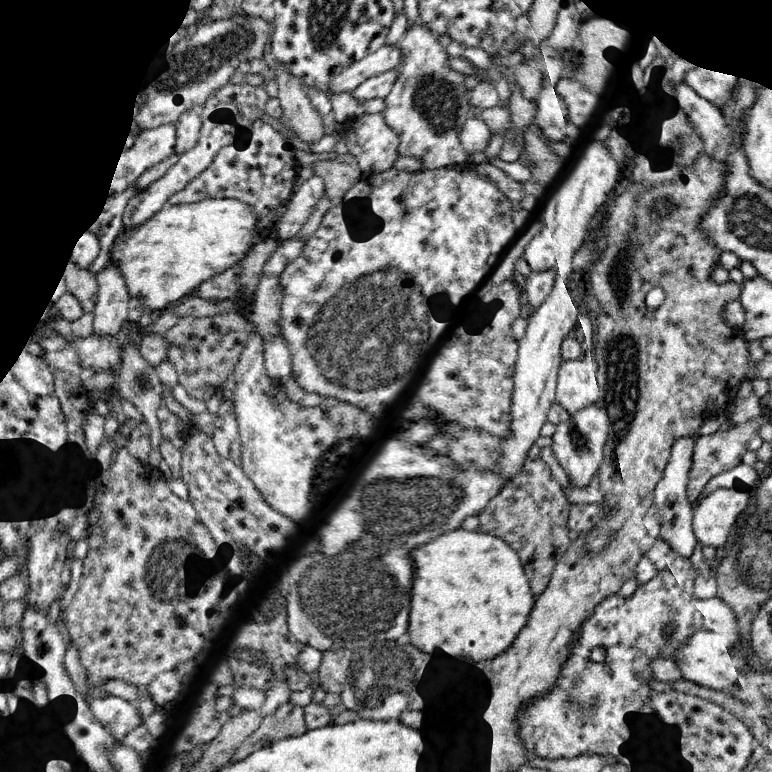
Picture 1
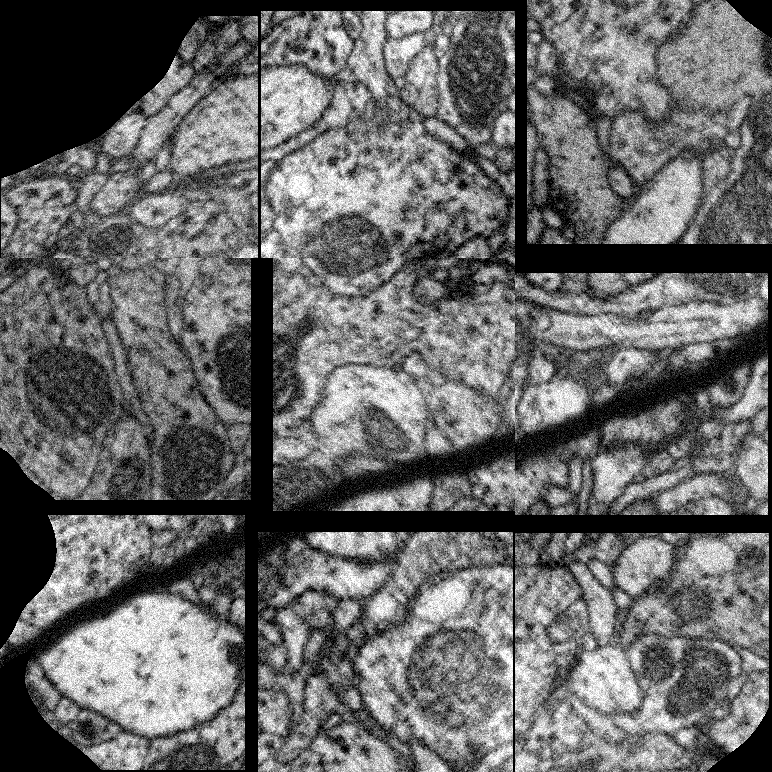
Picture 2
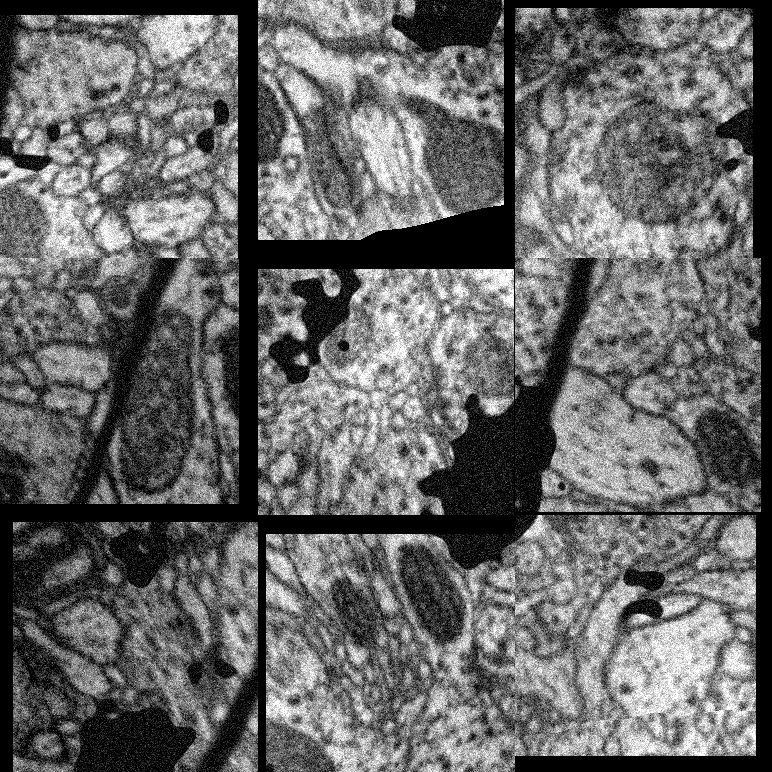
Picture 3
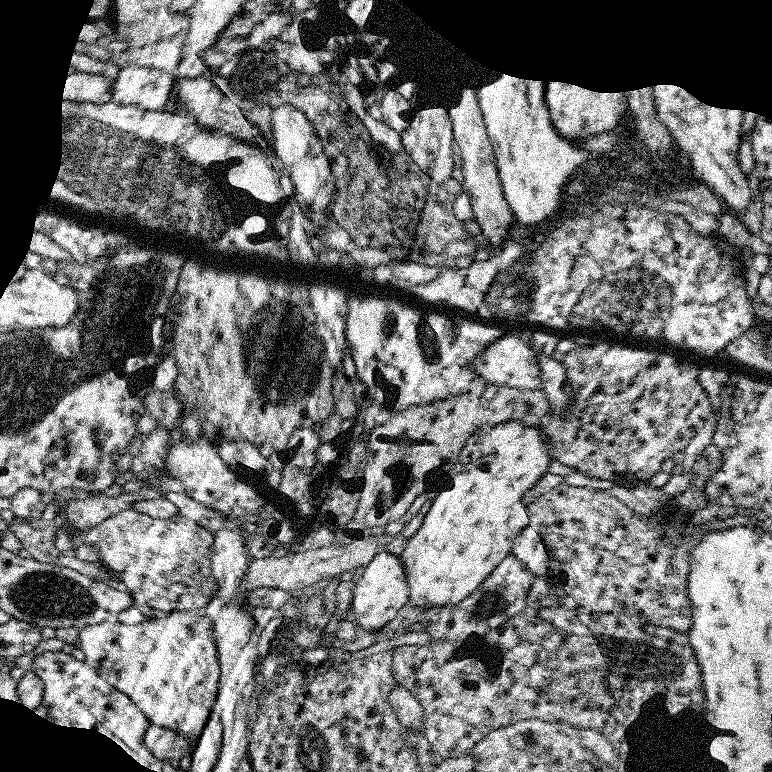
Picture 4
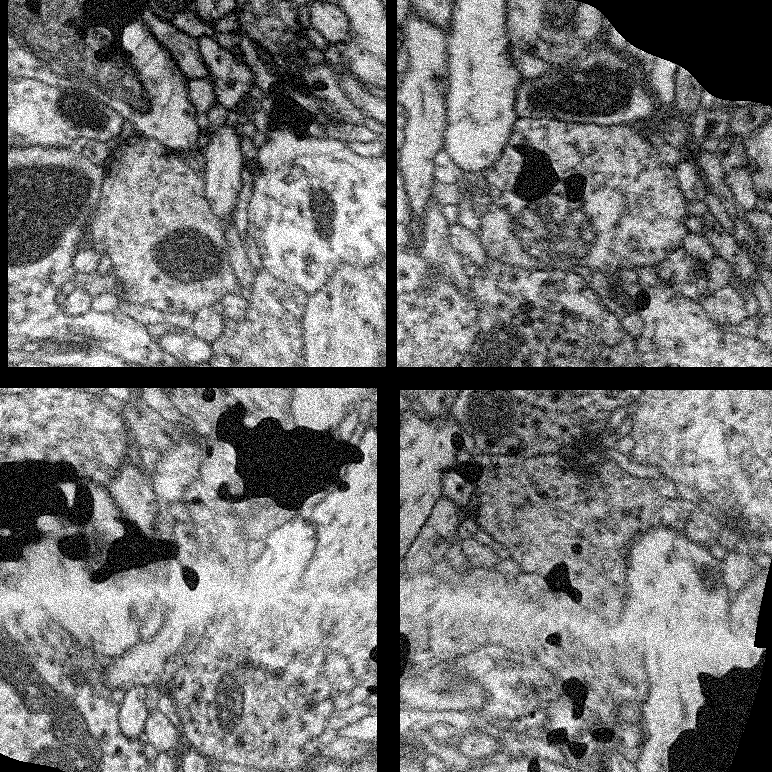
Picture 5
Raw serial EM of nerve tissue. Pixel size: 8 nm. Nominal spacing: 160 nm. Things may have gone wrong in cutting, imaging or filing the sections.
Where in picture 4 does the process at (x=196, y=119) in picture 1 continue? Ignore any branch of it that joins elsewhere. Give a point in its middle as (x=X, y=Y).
(x=162, y=744)

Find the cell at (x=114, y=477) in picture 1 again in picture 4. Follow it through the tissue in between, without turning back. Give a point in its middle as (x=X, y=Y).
(x=523, y=771)

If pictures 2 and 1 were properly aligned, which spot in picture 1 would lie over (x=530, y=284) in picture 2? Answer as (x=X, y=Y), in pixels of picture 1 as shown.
(x=519, y=268)

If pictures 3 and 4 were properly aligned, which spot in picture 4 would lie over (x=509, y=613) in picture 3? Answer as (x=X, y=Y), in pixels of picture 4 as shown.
(x=6, y=654)

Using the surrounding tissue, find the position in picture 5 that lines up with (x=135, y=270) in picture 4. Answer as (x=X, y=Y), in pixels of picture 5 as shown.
(x=43, y=184)

